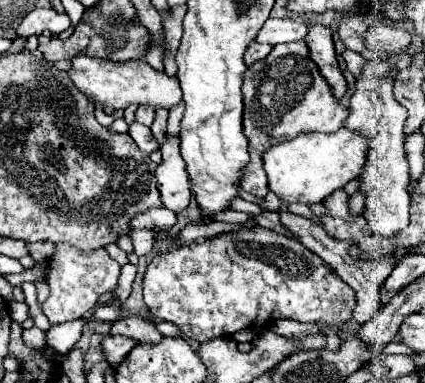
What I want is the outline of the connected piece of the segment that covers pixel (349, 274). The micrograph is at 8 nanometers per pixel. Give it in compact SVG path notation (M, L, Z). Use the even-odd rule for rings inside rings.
M285 212L285 214L281 214L281 224L287 226L293 234L297 234L297 236L299 236L299 242L301 242L303 246L307 246L307 248L309 248L311 252L315 252L319 258L323 258L323 260L355 290L357 306L353 308L353 320L355 320L357 324L365 324L365 322L373 320L382 306L380 287L393 269L388 260L384 258L380 260L355 260L355 258L351 258L351 256L347 254L349 242L341 242L341 240L335 240L335 238L329 238L327 232L323 230L323 226L317 224L315 220L309 220L309 218L303 218L303 216Z

